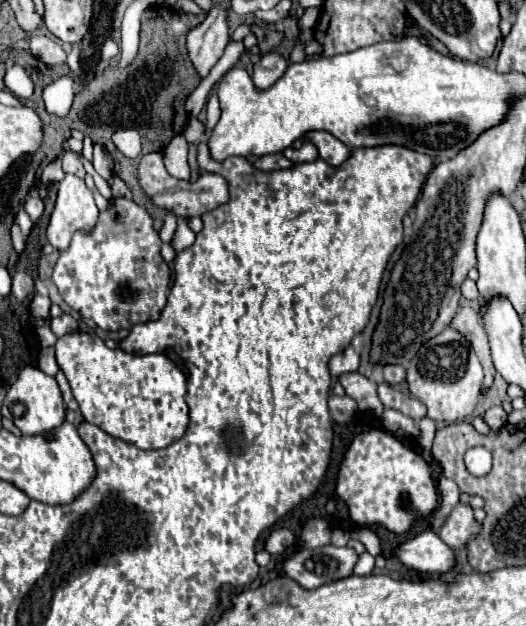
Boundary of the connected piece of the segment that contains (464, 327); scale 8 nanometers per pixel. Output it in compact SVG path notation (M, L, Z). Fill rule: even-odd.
M460 308L450 324L454 330L462 332L470 342L472 346L476 348L476 354L484 366L484 384L482 384L482 390L488 392L494 384L494 374L496 374L496 368L492 364L492 358L490 358L490 348L488 348L488 338L486 338L486 332L482 328L482 320L480 320L480 314L472 308Z

